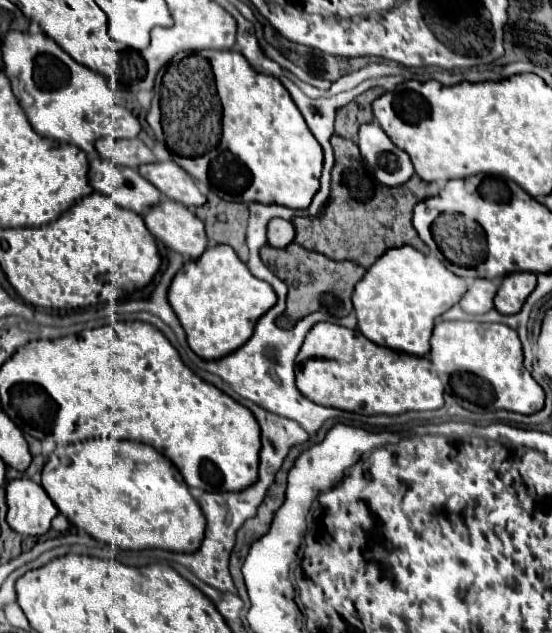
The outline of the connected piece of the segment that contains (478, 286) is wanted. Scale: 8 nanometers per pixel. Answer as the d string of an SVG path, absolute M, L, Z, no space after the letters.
M477 278L473 284L467 288L463 298L459 300L459 306L467 314L483 314L493 308L493 298L495 298L497 286L487 280L487 278Z

